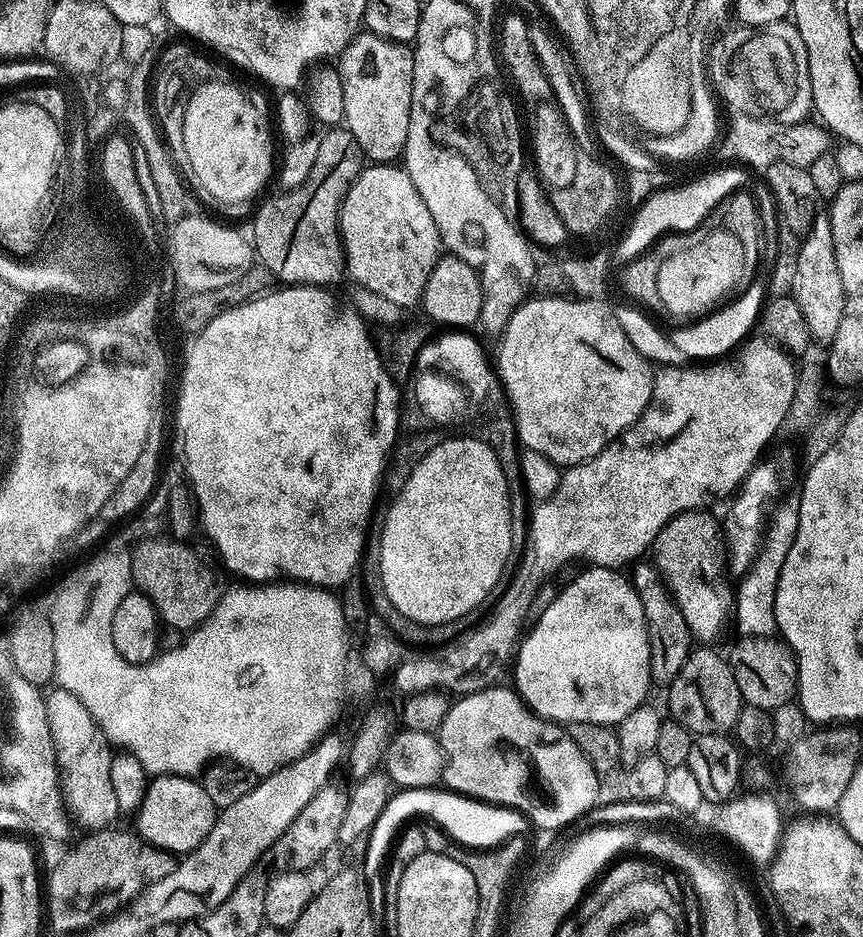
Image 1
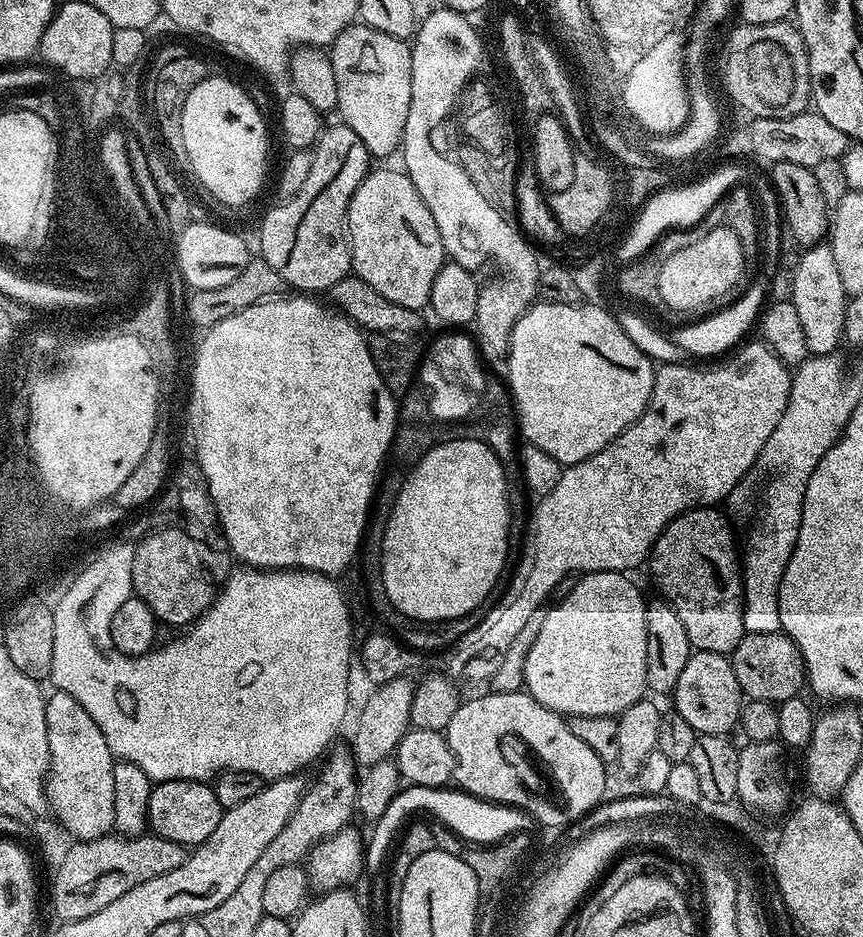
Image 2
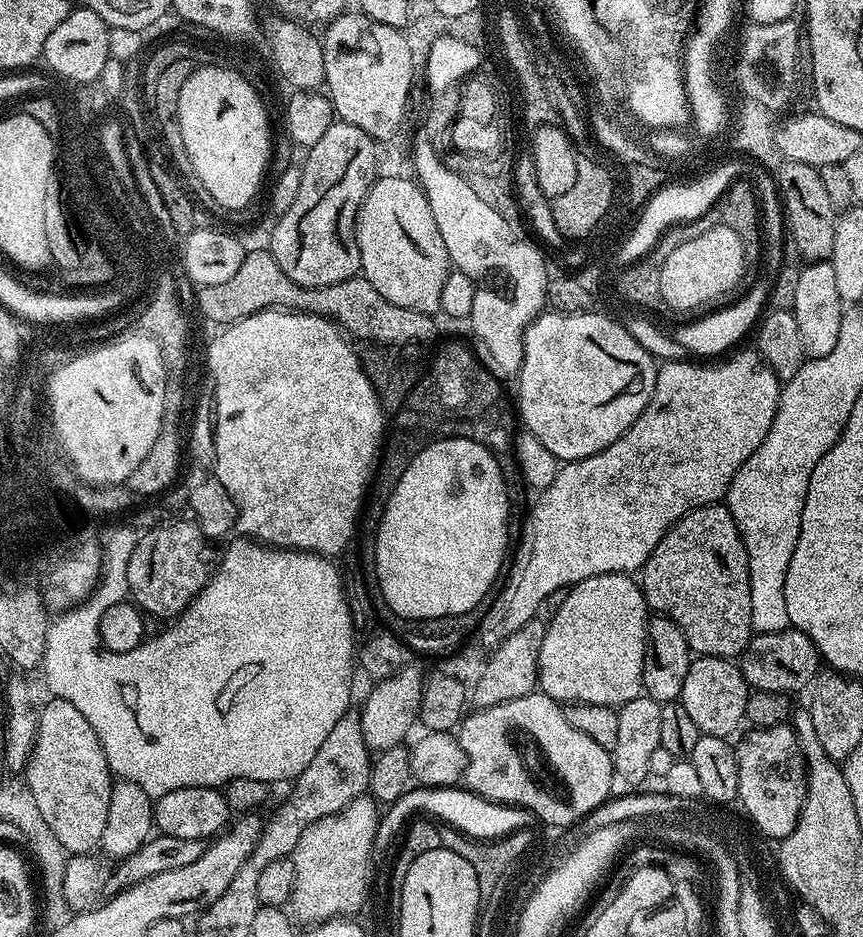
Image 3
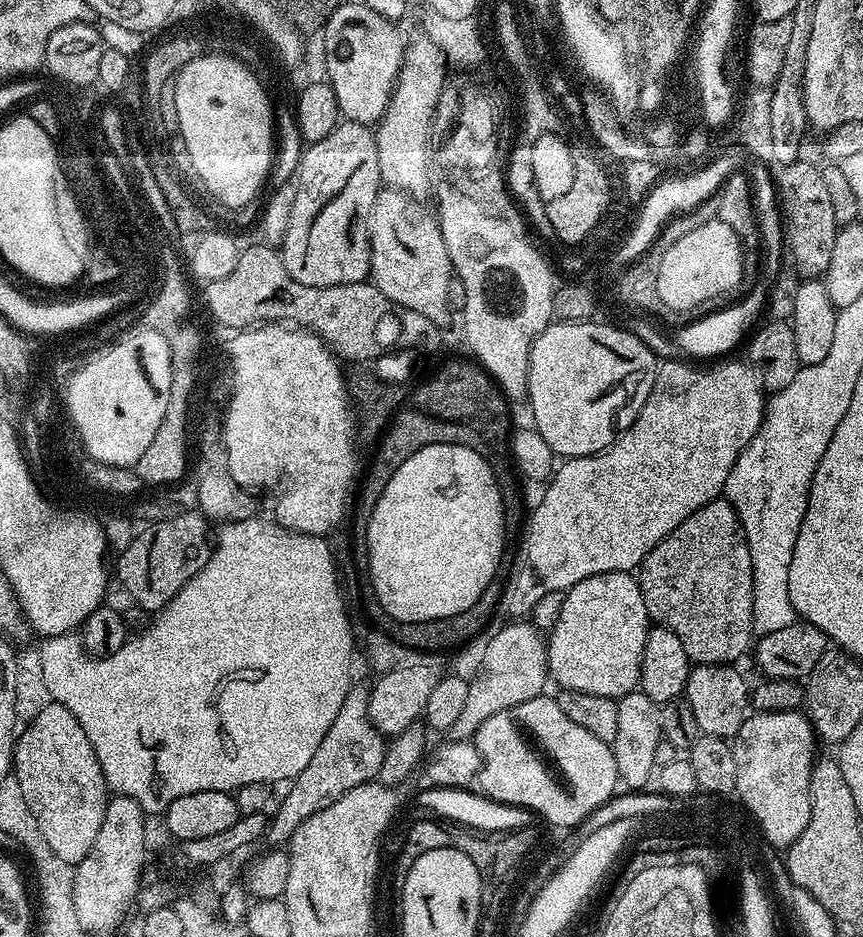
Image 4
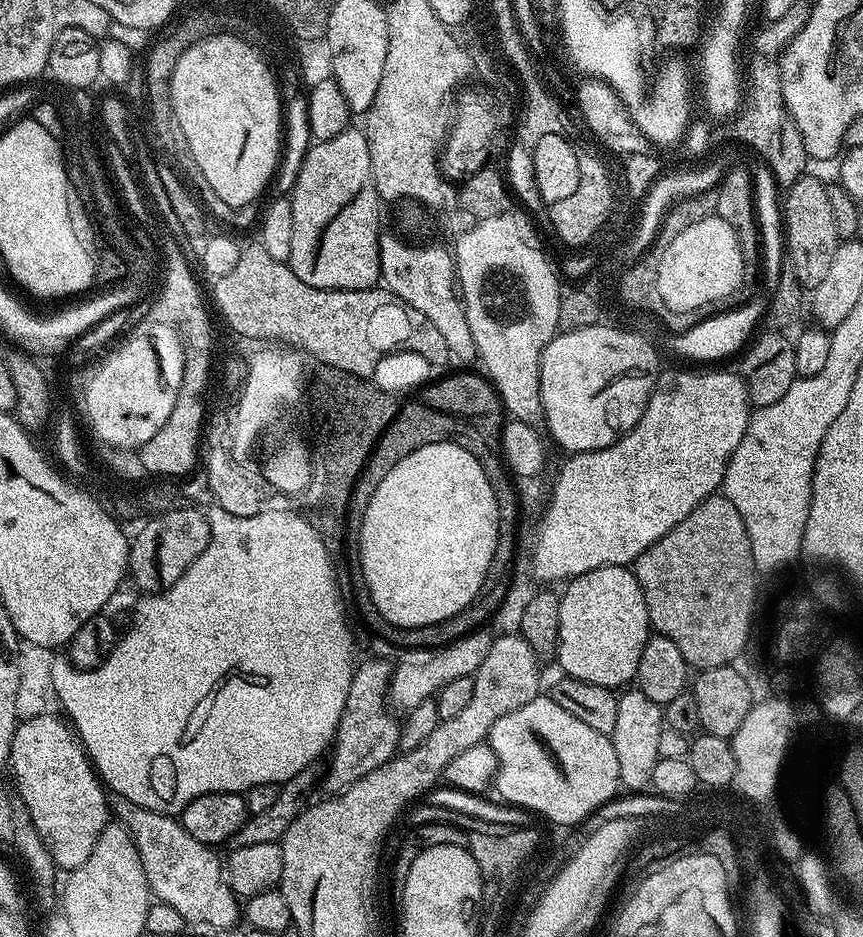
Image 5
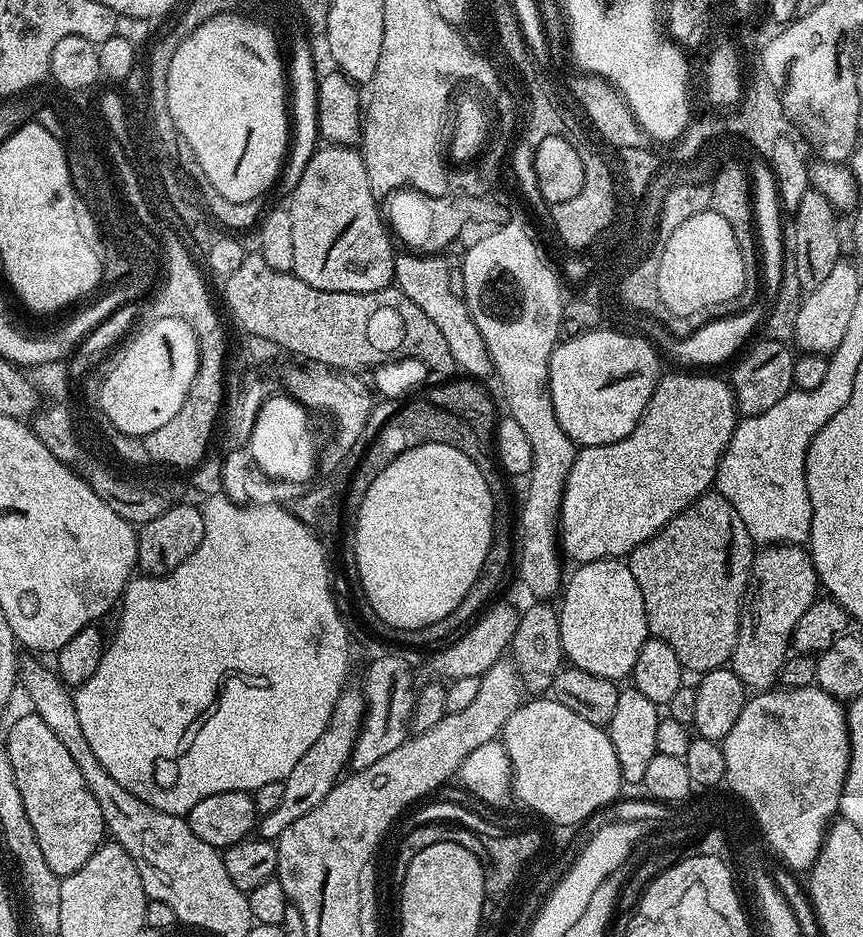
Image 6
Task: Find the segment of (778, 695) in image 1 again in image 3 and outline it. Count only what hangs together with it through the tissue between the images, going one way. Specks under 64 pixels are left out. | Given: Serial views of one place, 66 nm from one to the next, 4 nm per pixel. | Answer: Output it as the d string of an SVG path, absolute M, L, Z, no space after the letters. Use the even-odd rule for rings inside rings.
M791 626L781 632L753 635L751 642L743 649L738 663L749 689L785 694L800 692L804 687L807 689L817 679L822 668L820 653L817 652L812 639L805 632L799 632Z

